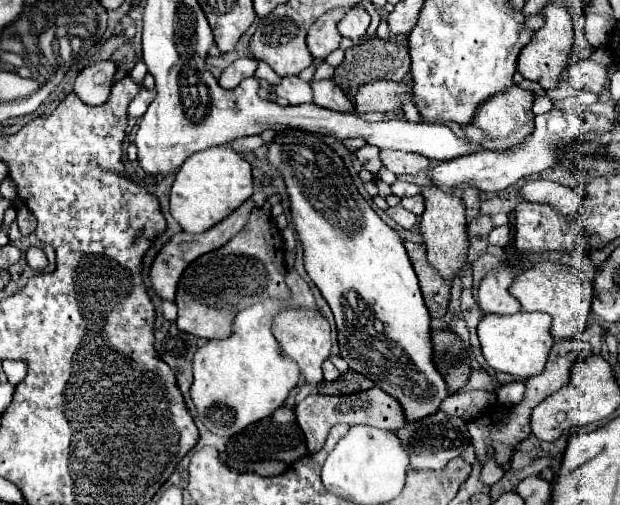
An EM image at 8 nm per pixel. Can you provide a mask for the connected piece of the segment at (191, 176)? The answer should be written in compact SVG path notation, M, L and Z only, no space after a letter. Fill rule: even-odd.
M213 146L191 154L179 168L171 186L171 216L185 232L205 232L233 210L237 210L253 194L251 164L227 146Z

